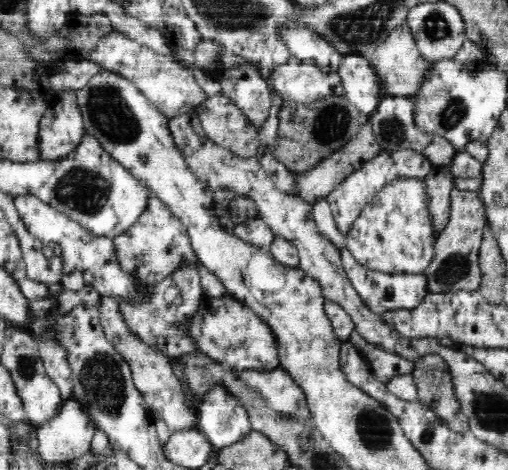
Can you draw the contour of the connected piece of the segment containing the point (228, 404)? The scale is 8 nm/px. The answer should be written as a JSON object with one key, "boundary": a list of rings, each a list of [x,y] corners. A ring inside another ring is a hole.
{"boundary":[[[211,389],[198,411],[198,430],[217,450],[235,445],[251,433],[247,410],[228,390]]]}

